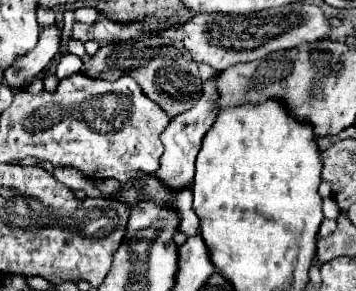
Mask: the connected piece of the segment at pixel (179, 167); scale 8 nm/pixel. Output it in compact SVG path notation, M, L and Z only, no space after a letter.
M216 78L208 80L204 84L204 94L200 98L200 102L196 102L194 108L186 110L184 114L178 114L176 118L170 120L168 128L162 132L162 144L164 144L164 154L160 158L160 168L158 172L154 174L168 190L172 192L178 192L178 190L184 190L184 188L192 188L192 182L194 182L194 160L200 152L200 146L202 146L202 138L206 136L206 132L212 128L214 120L216 120L216 110L212 110L208 106L208 90L212 90L212 82Z

